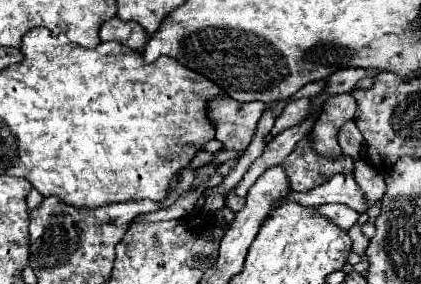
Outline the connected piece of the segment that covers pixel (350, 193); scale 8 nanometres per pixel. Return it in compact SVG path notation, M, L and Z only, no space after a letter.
M335 174L325 184L309 190L305 194L303 192L291 192L285 200L295 200L303 206L321 206L321 204L337 202L337 204L345 204L345 206L353 208L359 214L369 210L365 194L359 188L359 184L355 182L353 174Z

